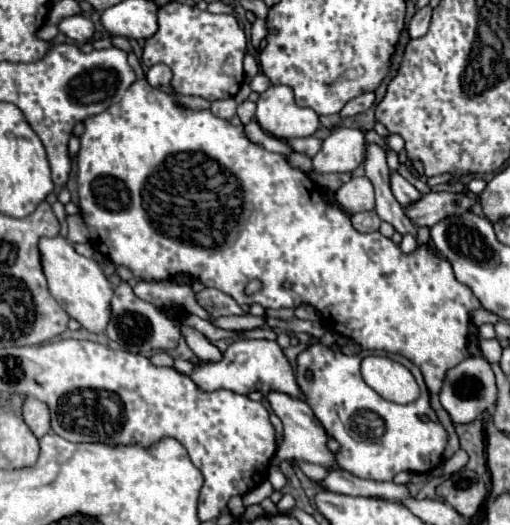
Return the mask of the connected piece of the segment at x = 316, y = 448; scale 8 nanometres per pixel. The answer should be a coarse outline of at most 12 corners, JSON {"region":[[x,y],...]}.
{"region":[[266,397],[284,425],[279,459],[338,467],[328,433],[308,403]]}

